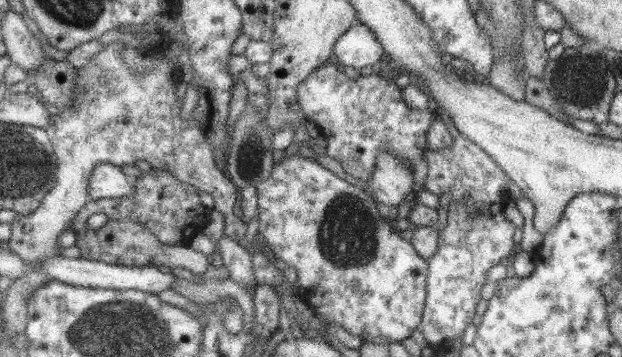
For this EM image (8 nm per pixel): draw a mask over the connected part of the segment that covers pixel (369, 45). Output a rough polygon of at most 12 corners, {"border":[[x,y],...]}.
{"border":[[357,22],[337,38],[338,63],[358,70],[377,63],[383,48]]}

